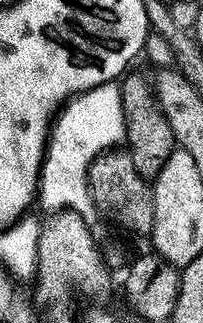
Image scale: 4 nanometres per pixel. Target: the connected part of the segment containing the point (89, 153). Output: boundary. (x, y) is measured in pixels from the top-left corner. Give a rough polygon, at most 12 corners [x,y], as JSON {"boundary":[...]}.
{"boundary":[[118,84],[62,106],[41,170],[47,211],[89,193],[126,135]]}

